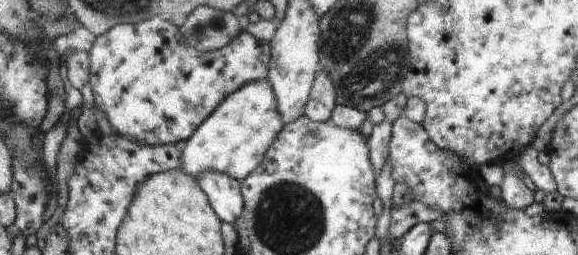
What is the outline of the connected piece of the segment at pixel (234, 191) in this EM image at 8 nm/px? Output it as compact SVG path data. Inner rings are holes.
M207 171L196 179L223 224L233 224L241 216L245 206L240 182L227 173L217 171Z

